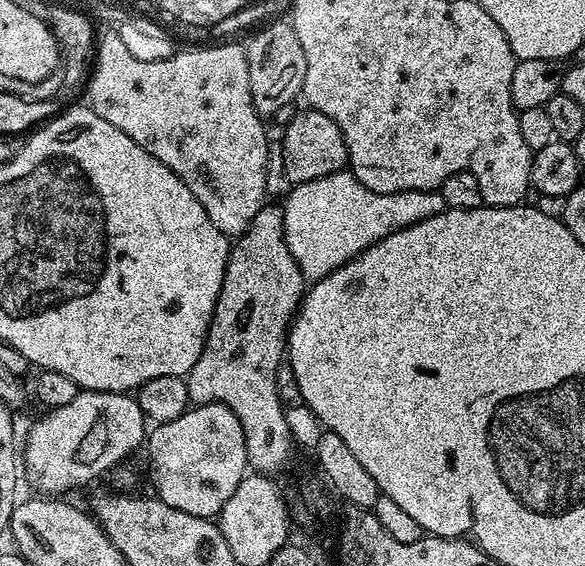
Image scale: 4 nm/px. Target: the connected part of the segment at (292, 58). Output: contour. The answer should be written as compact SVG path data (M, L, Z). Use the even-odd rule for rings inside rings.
M268 22L259 30L251 33L252 41L246 44L246 70L250 74L250 98L254 102L254 110L261 118L275 117L276 111L282 106L293 103L303 93L306 78L306 54L302 54L302 42L298 42L298 34L294 34L291 23Z

